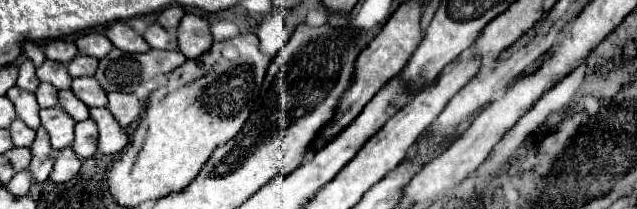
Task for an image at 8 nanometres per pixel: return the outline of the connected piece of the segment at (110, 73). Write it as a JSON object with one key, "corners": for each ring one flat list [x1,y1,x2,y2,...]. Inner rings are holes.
{"corners":[[114,48,100,60,94,78,104,92,136,92,140,82,172,72,184,60,180,52,150,50,144,54,126,54]]}

